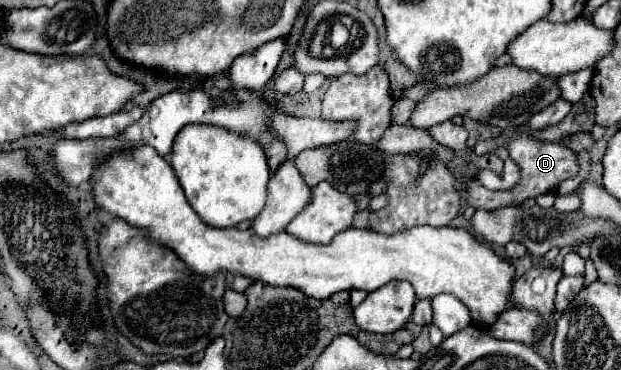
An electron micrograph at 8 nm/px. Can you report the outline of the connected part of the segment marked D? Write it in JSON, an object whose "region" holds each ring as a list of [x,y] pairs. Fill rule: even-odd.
{"region":[[[516,134],[510,142],[508,142],[508,152],[510,152],[510,158],[518,162],[520,170],[522,170],[522,182],[518,186],[514,186],[512,190],[488,190],[484,188],[476,178],[472,178],[470,182],[462,184],[466,188],[466,202],[472,204],[474,208],[484,208],[484,210],[496,210],[496,208],[502,208],[502,206],[510,206],[510,204],[520,204],[528,198],[536,198],[544,192],[550,192],[554,186],[558,186],[562,180],[566,178],[572,178],[578,174],[578,162],[576,162],[576,154],[566,148],[564,144],[560,142],[542,142],[542,140],[536,140],[534,136],[530,134]]]}

